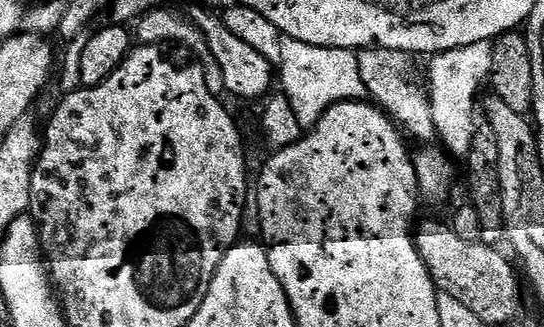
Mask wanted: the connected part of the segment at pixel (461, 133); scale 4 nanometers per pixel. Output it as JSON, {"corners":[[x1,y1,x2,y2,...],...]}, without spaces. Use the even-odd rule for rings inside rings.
{"corners":[[488,41,479,44,461,46,435,55,429,62,430,70,426,72,429,98,433,120,431,125,440,134,445,146,460,158,467,157,474,138,477,116,474,116,476,90,489,79,492,70,494,45]]}

